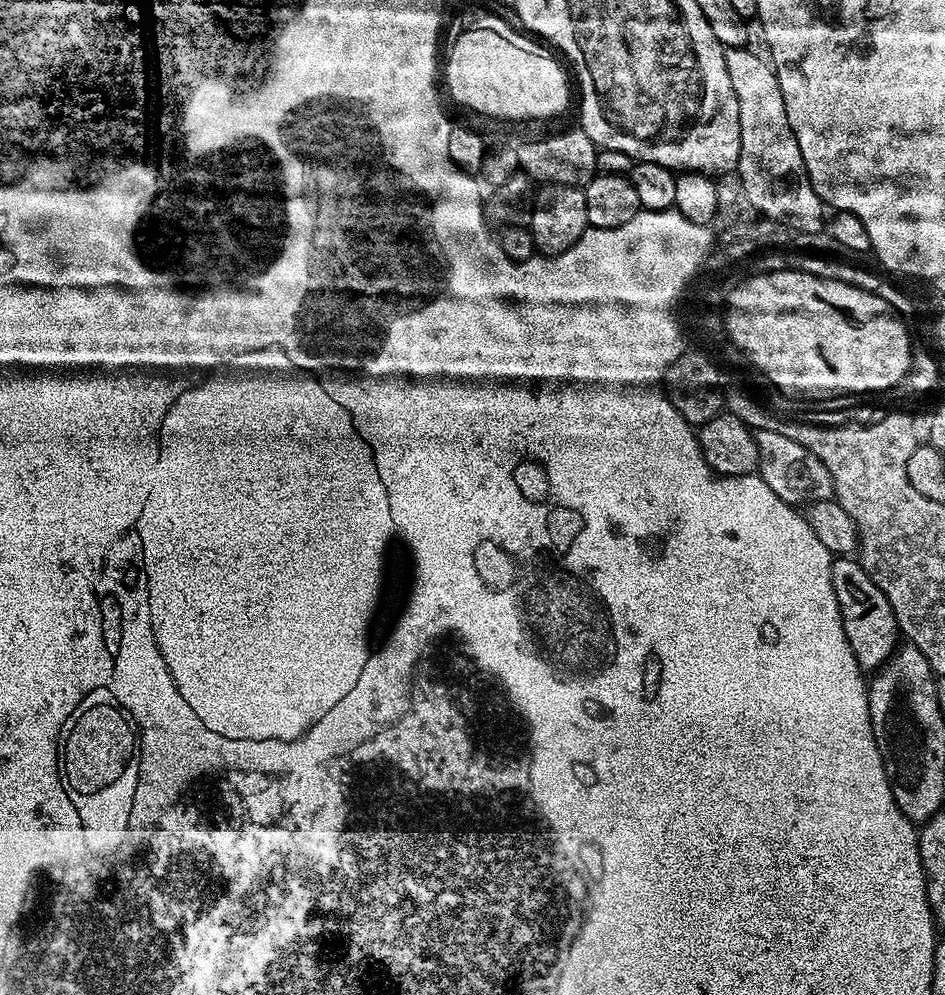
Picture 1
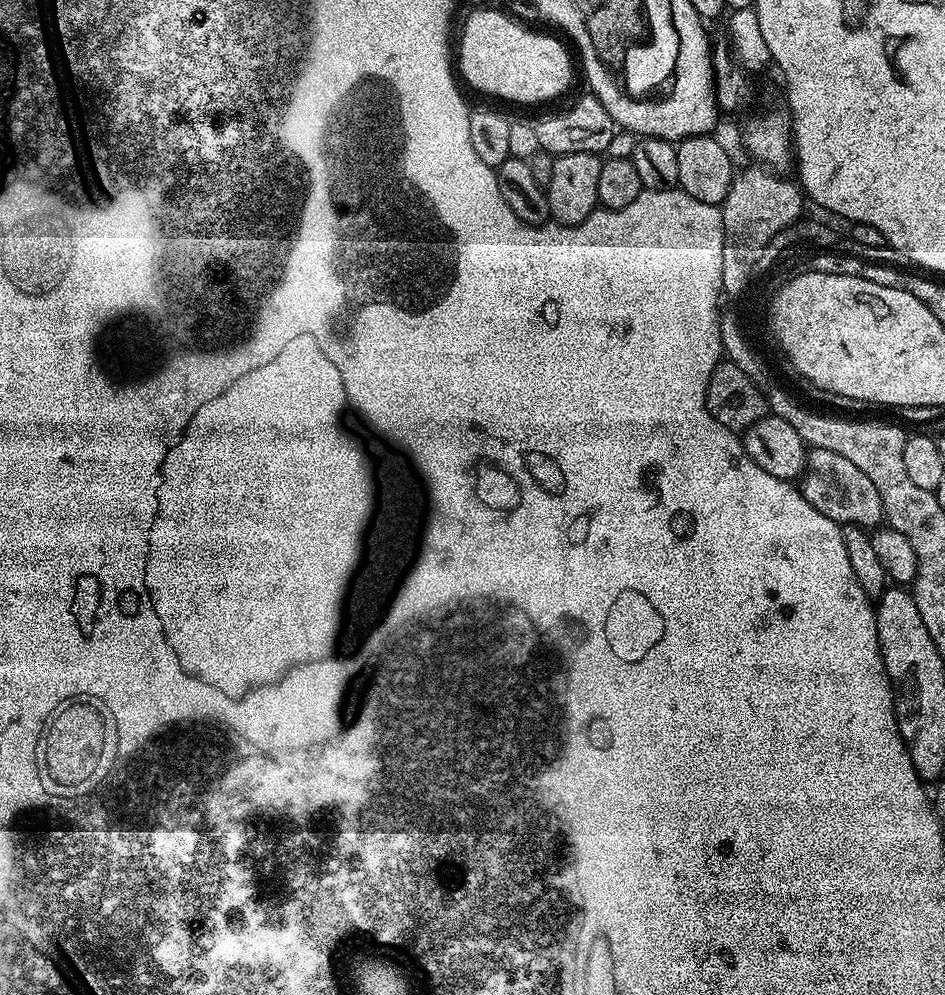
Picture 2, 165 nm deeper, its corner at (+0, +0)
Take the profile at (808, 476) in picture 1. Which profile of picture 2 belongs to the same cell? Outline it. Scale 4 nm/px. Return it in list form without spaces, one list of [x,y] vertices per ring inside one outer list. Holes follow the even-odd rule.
[[[812,448],[809,451],[805,472],[798,487],[806,502],[810,502],[820,514],[841,526],[856,524],[866,530],[872,530],[879,527],[885,519],[884,504],[874,482],[853,462],[832,450]]]

